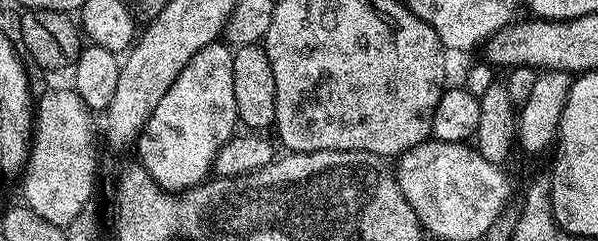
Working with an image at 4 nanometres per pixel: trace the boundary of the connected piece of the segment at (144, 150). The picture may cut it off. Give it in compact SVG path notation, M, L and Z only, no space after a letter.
M216 40L185 64L181 76L173 80L173 88L153 108L153 116L137 139L138 161L163 190L178 192L198 186L208 177L219 149L236 133L238 122L237 100L233 100L233 50Z

